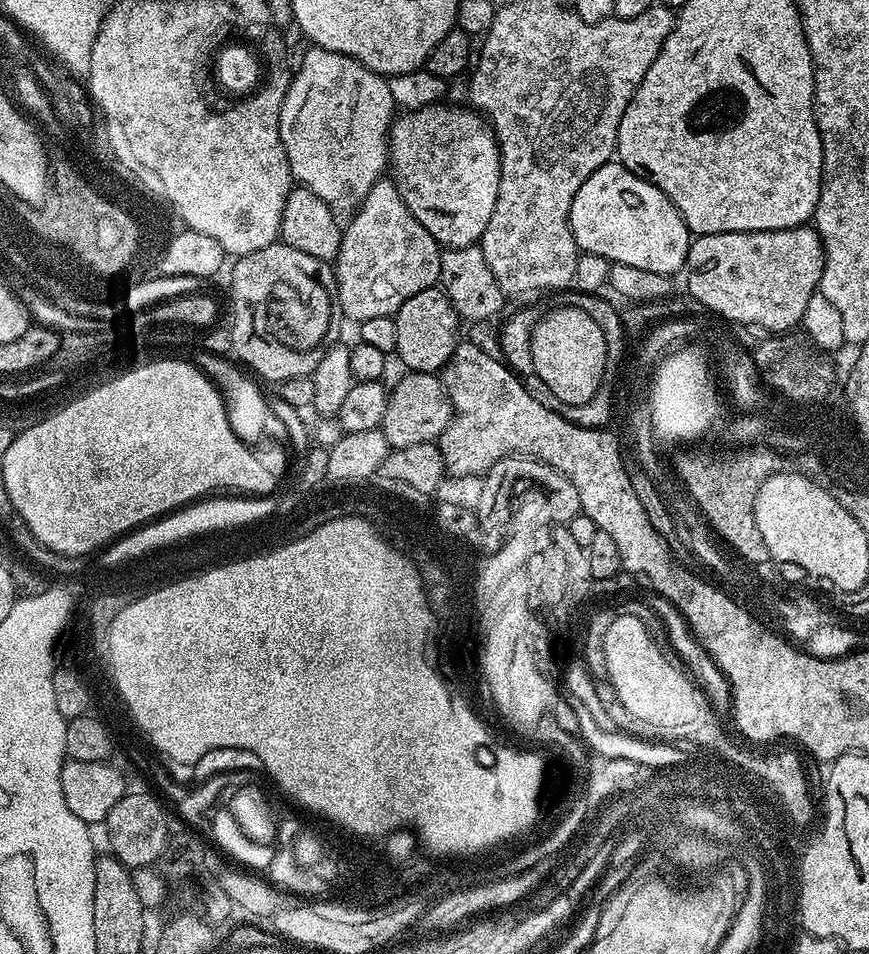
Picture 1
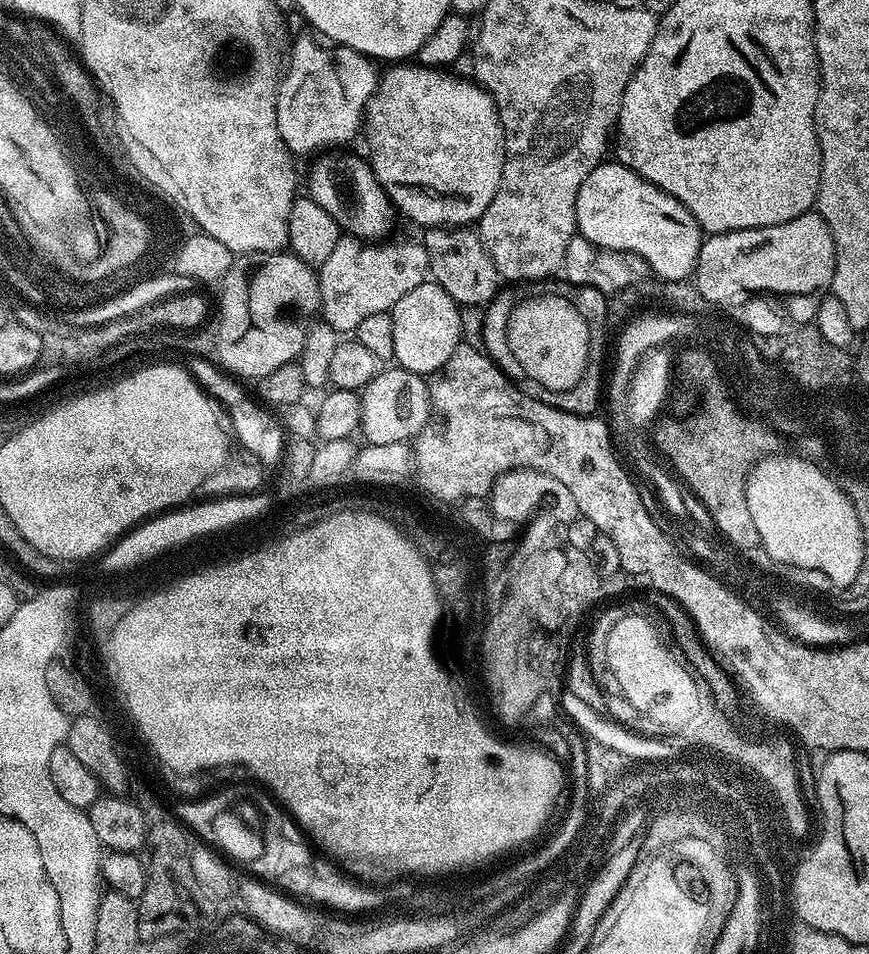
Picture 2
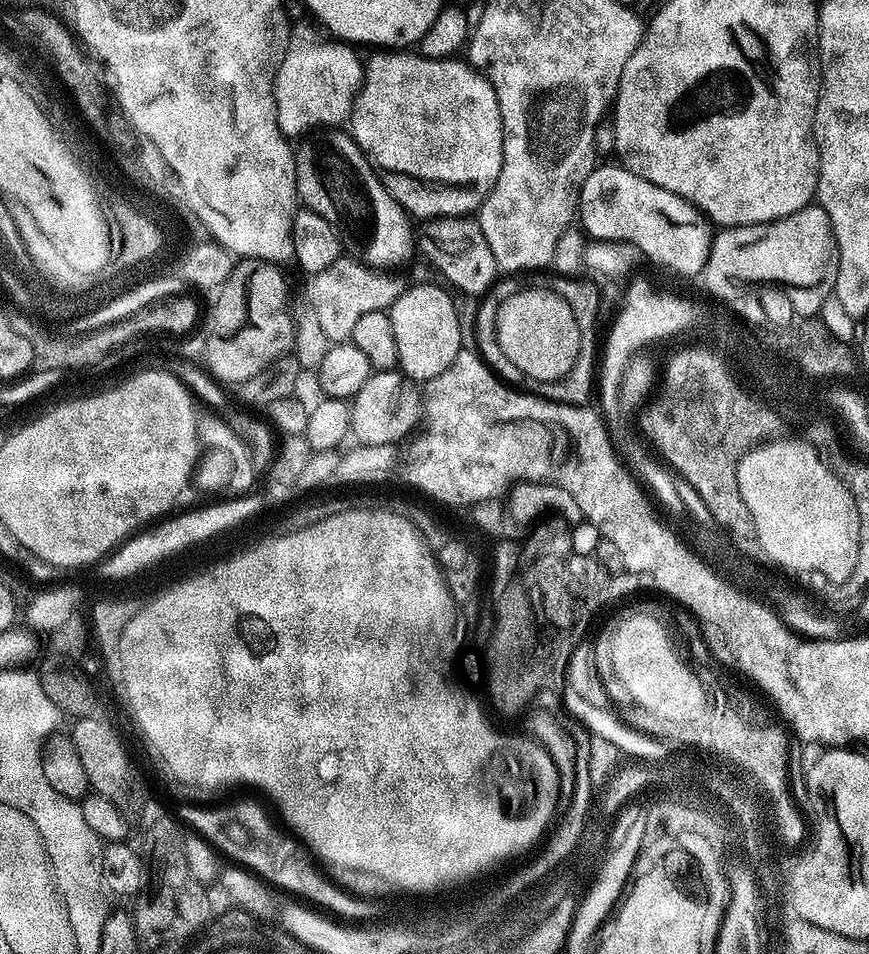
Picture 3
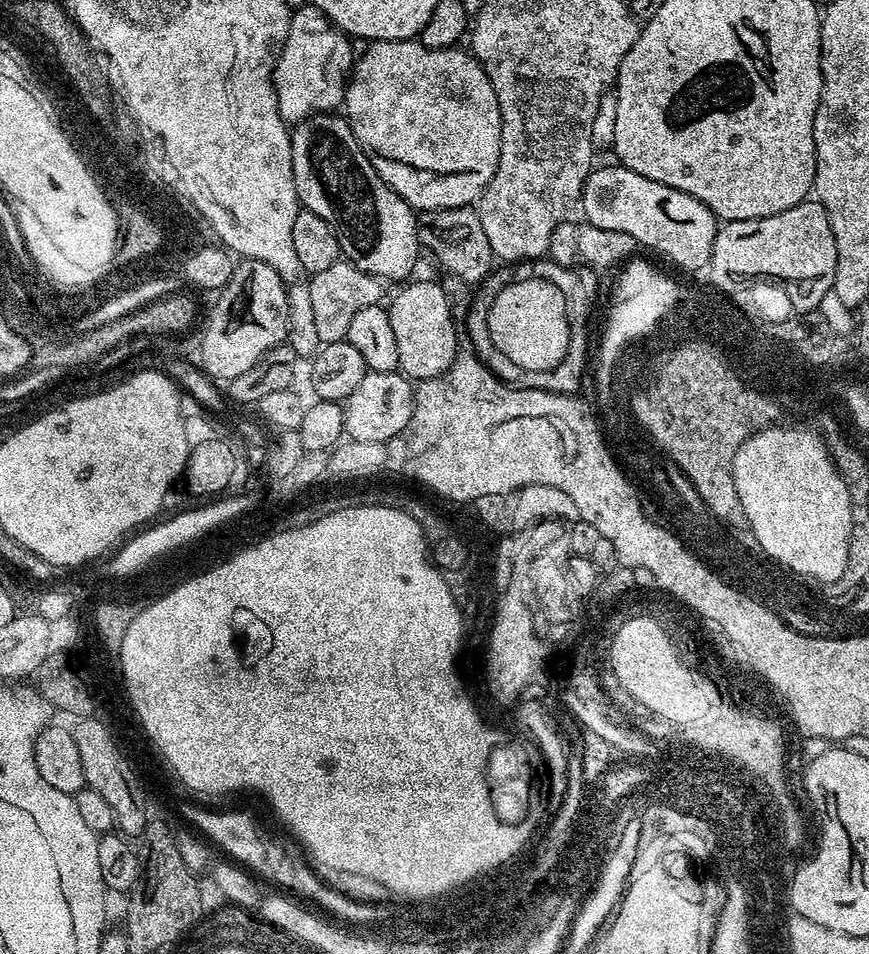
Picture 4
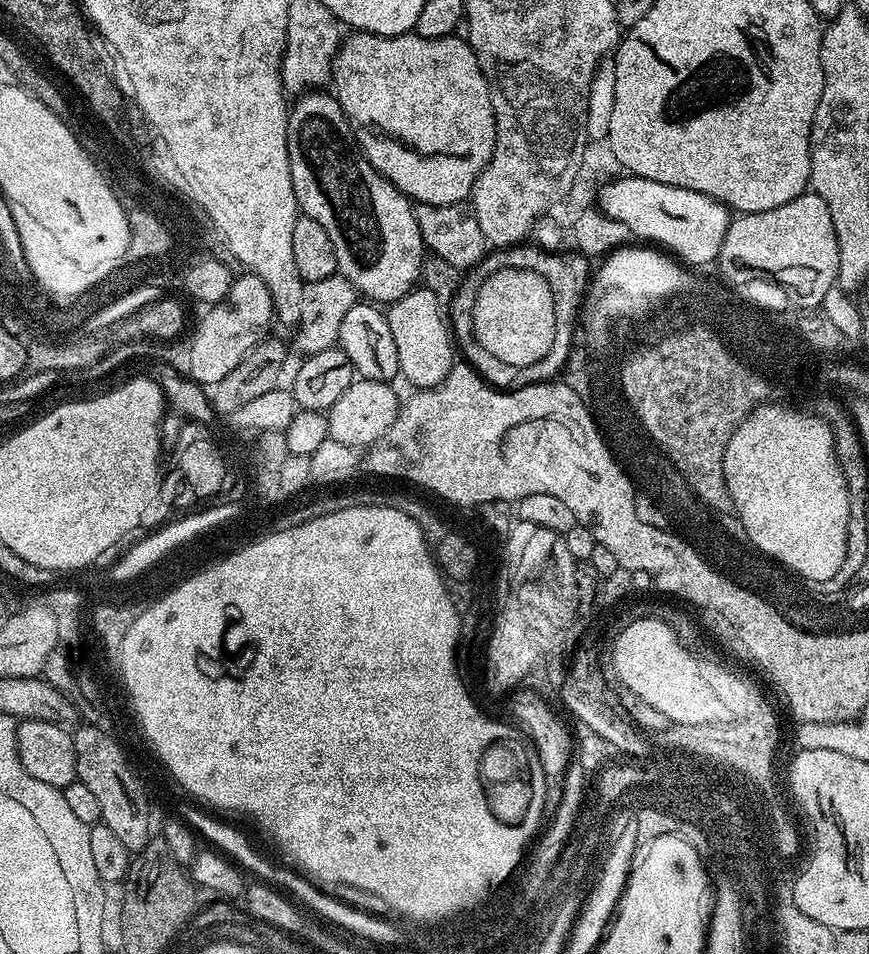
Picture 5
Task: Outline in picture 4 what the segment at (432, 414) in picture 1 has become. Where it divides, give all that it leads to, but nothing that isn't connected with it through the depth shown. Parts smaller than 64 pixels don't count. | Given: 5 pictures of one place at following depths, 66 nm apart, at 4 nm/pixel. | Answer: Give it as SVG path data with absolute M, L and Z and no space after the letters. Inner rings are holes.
M365 371L362 382L354 386L354 390L342 404L347 439L368 443L392 440L410 422L413 399L413 385L399 371Z

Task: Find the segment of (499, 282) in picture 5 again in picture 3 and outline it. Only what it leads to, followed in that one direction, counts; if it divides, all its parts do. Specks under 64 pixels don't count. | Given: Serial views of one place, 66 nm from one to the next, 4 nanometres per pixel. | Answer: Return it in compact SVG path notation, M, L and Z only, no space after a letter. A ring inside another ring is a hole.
M551 287L524 288L521 292L519 289L501 300L500 309L496 311L494 331L500 344L501 357L541 385L561 381L577 367L582 333L570 306Z

